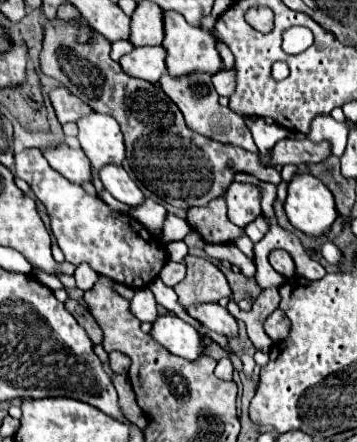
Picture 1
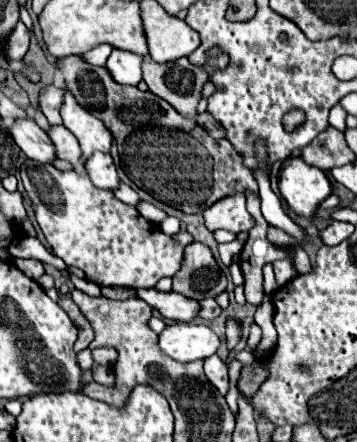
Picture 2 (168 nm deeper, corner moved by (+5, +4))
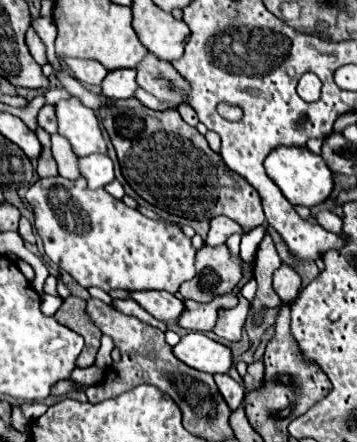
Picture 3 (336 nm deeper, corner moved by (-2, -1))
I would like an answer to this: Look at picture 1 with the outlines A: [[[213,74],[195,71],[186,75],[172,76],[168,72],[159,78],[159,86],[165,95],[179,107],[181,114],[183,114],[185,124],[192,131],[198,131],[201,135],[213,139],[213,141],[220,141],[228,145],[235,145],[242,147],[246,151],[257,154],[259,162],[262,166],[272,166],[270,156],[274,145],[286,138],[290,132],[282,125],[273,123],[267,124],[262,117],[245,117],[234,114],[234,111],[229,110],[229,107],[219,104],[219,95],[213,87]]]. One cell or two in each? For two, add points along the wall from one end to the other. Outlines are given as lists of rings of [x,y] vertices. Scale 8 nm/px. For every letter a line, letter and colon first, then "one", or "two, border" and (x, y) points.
A: two, border (244, 118), (244, 123), (254, 140), (257, 153)

